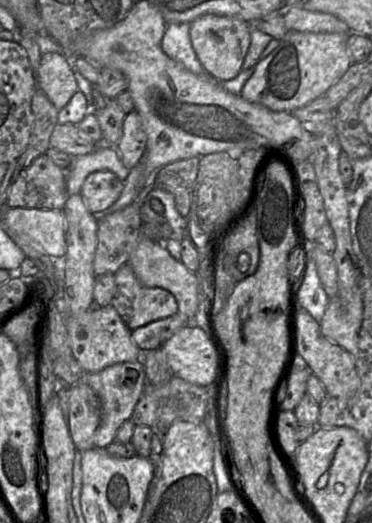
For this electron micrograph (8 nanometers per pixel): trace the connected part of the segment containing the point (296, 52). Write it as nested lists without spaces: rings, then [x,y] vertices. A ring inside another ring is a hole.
[[[288,31],[279,45],[254,67],[240,96],[273,111],[293,112],[326,91],[353,63],[347,49],[348,34]]]

